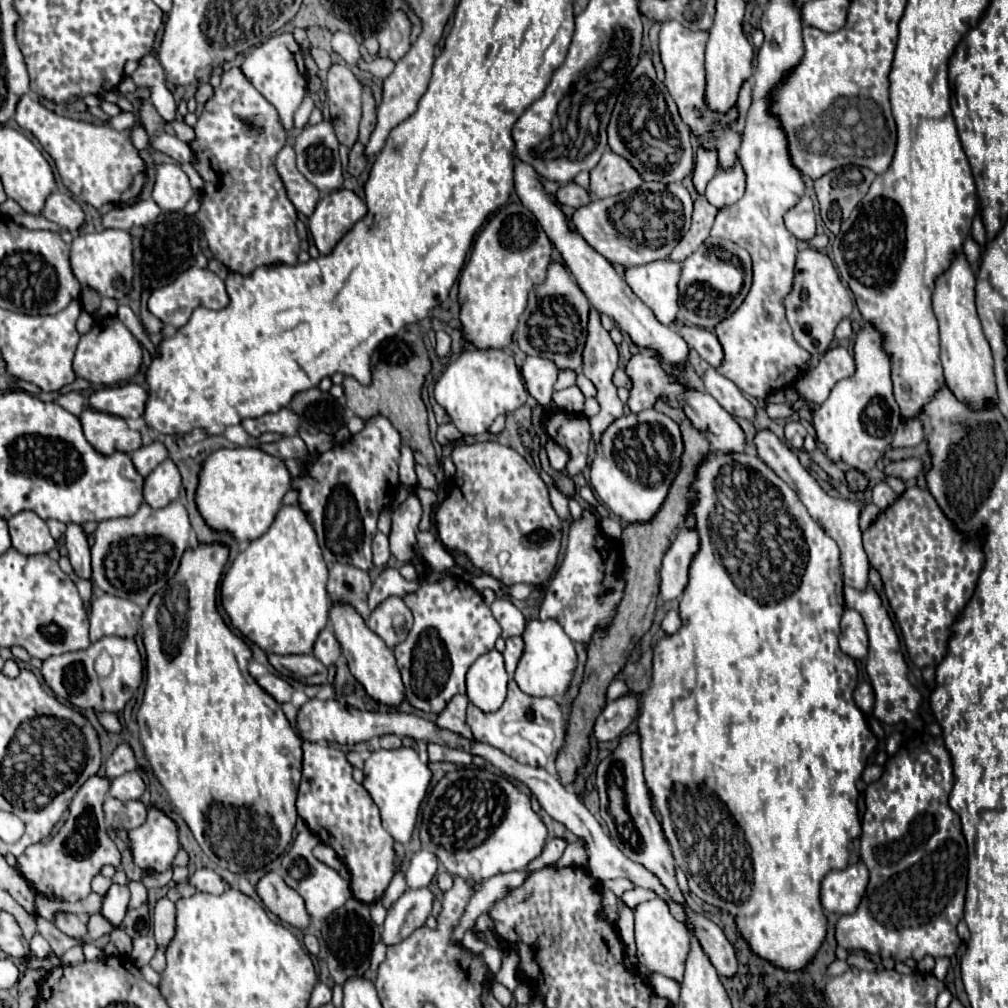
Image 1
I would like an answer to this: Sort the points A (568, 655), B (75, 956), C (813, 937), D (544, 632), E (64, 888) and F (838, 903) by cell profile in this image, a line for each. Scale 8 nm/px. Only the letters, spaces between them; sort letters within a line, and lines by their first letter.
A D
B
C
E
F

